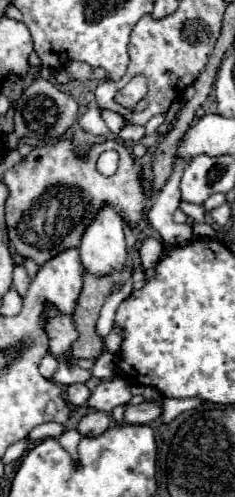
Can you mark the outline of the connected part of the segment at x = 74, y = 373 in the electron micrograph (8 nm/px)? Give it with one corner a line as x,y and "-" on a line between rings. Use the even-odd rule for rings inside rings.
60,364
60,368
56,370
56,374
52,376
52,380
56,380
58,384
62,386
68,386
68,384
76,384
76,382
88,382
92,378
92,372
90,370
84,370
76,364

